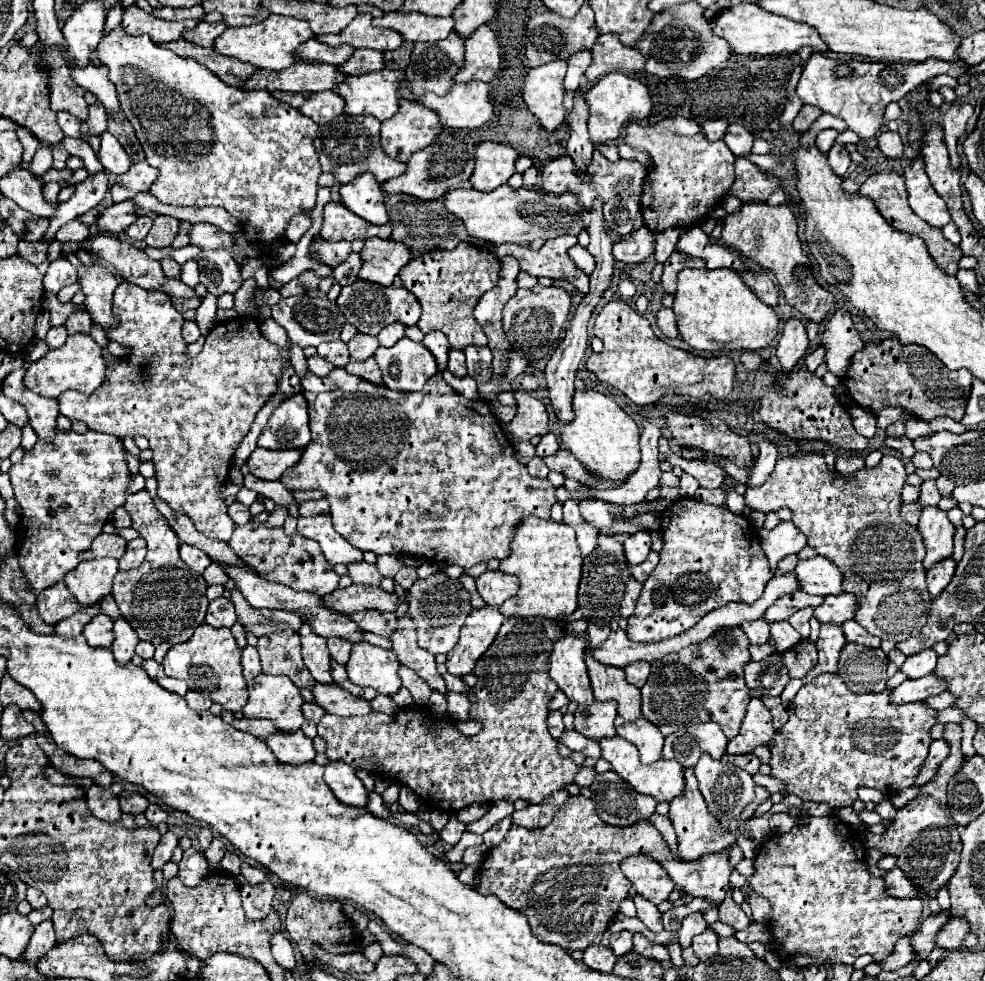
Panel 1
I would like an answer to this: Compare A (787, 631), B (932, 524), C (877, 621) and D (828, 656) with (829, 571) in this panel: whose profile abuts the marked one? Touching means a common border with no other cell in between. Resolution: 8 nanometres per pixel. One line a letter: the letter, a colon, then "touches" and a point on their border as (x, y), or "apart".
A: apart
B: apart
C: touches (834, 565)
D: apart

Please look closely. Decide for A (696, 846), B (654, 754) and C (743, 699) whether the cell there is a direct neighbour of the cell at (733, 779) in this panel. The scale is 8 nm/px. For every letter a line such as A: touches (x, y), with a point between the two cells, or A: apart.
A: touches (703, 797)
B: apart
C: apart

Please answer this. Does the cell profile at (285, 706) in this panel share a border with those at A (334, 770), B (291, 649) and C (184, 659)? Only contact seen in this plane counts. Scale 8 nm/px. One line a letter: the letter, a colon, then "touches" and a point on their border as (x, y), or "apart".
A: apart
B: touches (284, 675)
C: touches (247, 697)

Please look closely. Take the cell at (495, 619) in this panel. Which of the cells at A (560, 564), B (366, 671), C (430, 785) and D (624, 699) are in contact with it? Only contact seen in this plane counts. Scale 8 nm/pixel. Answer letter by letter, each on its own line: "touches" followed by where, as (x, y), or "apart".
A: touches (501, 613)
B: apart
C: touches (490, 646)
D: apart

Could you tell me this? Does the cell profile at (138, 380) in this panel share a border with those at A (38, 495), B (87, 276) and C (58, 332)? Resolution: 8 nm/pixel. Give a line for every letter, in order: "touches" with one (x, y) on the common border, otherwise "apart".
A: touches (104, 433)
B: touches (112, 308)
C: apart

